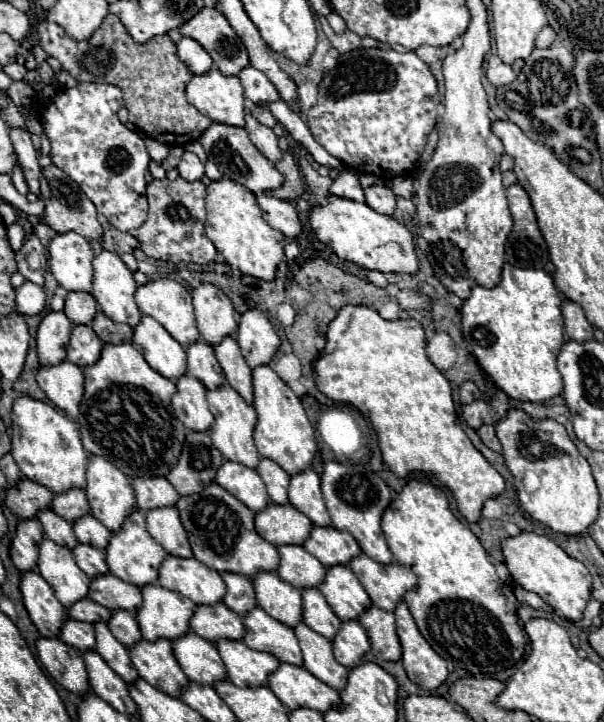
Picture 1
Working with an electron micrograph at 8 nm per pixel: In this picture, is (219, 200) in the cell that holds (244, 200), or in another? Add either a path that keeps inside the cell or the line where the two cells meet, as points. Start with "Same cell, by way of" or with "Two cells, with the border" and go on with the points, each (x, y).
Same cell, by way of (229, 210)

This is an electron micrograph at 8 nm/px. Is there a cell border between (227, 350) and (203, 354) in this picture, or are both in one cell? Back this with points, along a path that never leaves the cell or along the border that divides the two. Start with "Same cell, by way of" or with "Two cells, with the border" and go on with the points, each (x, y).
Two cells, with the border (213, 346), (218, 363), (220, 363), (220, 367), (224, 370), (226, 384)

